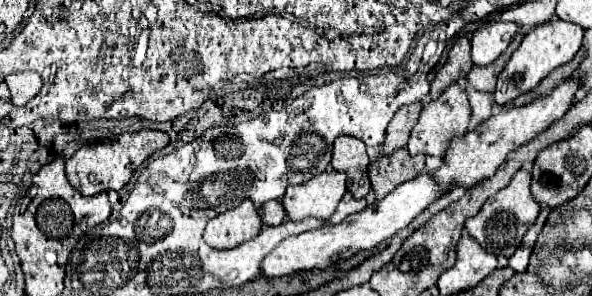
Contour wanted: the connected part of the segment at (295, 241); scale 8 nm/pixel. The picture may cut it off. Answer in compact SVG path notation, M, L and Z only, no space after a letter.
M422 172L414 180L400 184L396 190L392 190L382 200L376 200L374 204L366 206L362 212L350 214L344 222L340 222L336 226L324 224L318 230L310 230L310 232L282 240L274 248L274 252L270 252L262 260L260 272L266 278L278 278L278 276L290 276L294 272L304 272L304 270L314 270L314 268L326 270L328 266L336 264L338 260L346 260L362 250L372 250L380 242L390 240L394 234L398 234L402 228L406 228L420 212L424 212L440 196L442 194L440 194L438 186L434 184L432 176L428 172Z

